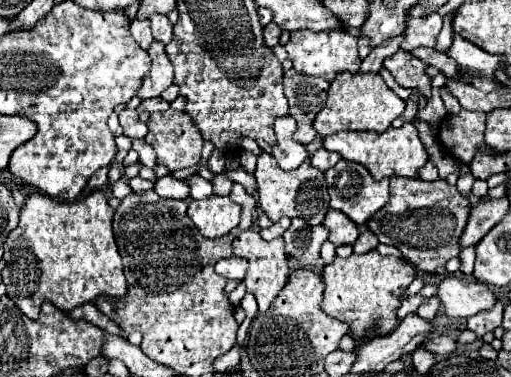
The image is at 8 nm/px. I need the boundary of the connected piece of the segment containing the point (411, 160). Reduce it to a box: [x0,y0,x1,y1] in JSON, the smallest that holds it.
[323,122,427,180]

